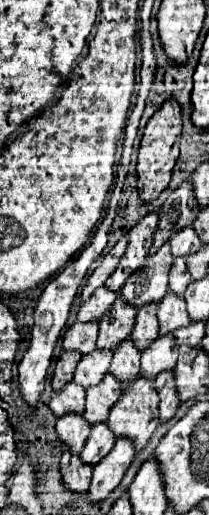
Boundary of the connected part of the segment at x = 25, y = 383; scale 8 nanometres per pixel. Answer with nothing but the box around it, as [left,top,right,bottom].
[18,208,112,406]

